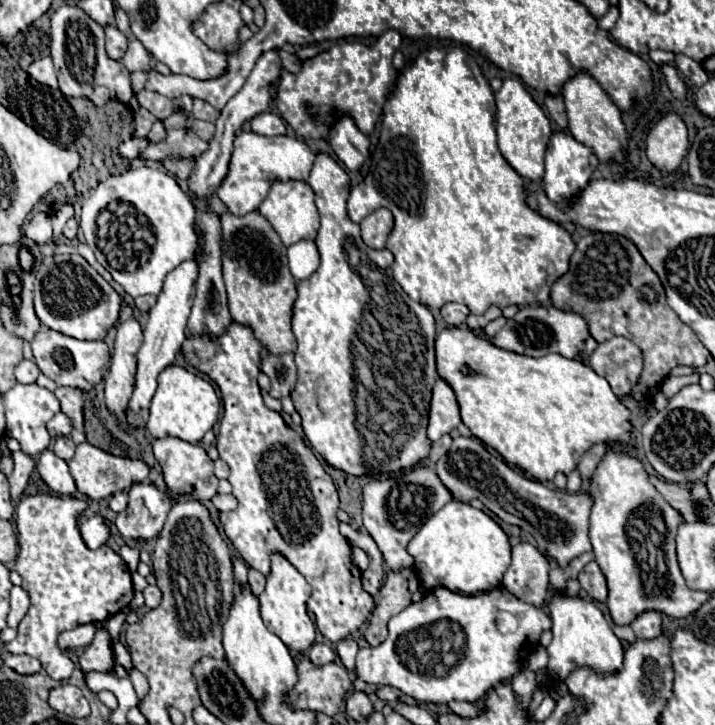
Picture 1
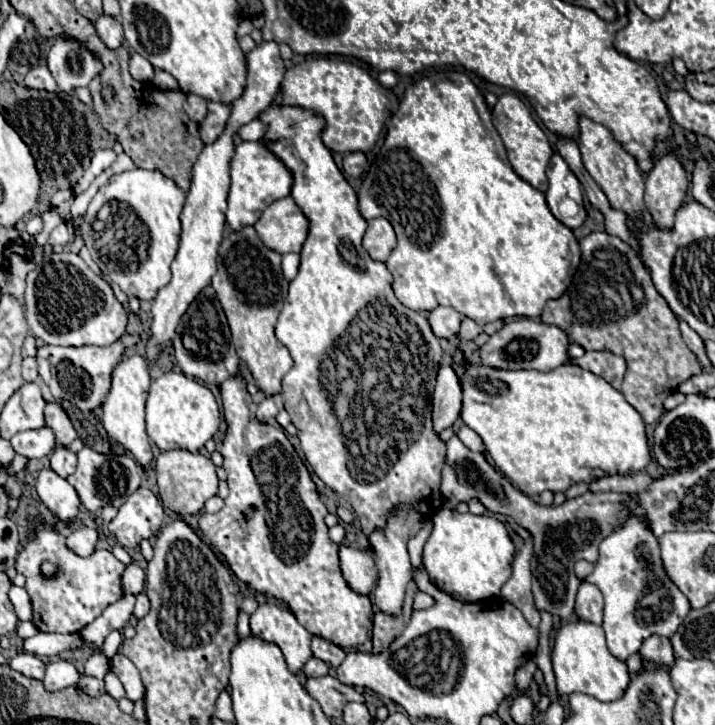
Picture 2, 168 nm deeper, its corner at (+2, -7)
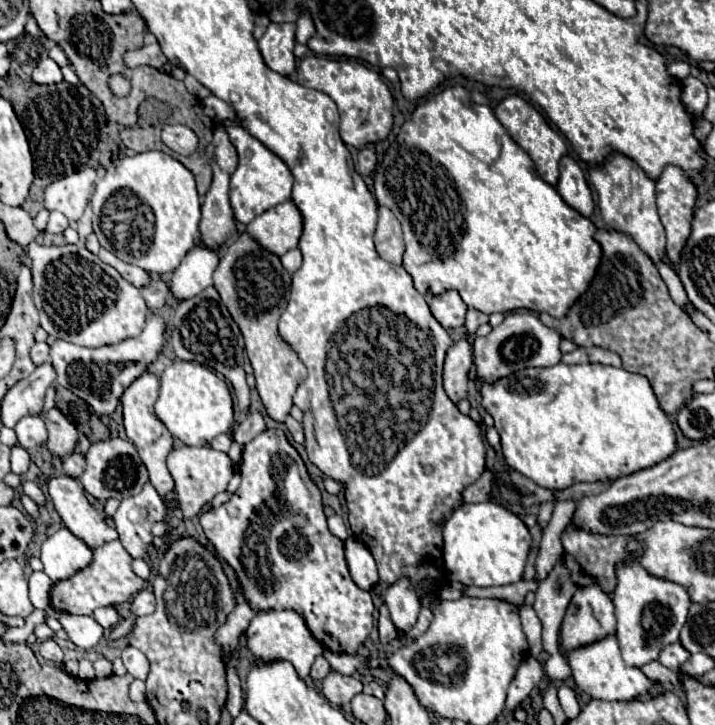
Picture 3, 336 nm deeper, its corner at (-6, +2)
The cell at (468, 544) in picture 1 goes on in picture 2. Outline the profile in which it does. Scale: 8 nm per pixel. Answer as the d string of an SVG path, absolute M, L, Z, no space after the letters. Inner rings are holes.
M446 507L432 517L432 533L424 545L422 561L430 581L448 595L468 603L498 597L502 585L512 573L512 559L514 543L498 519L490 515L458 513Z

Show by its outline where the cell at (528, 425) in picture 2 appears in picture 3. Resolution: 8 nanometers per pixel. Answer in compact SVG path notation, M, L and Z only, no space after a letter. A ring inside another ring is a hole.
M558 362L556 366L550 368L524 368L518 374L512 374L508 378L498 380L494 386L484 384L482 386L482 406L486 408L486 412L492 414L494 418L494 426L500 434L500 442L502 442L502 454L504 460L510 468L518 470L520 474L528 476L530 480L534 480L538 486L548 488L548 490L562 490L568 488L576 482L612 482L616 478L634 474L638 470L650 468L662 460L666 460L668 456L672 456L676 452L676 432L674 426L668 418L668 414L664 410L660 410L658 398L654 396L654 390L648 382L648 378L644 378L642 374L634 374L634 372L626 372L622 368L614 368L614 366L604 366L604 364L576 364L576 366L568 366L564 362Z

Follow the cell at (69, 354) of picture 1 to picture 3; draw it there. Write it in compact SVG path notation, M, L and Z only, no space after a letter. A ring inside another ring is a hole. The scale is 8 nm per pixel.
M150 314L144 332L136 338L102 348L82 348L66 340L56 340L50 348L50 360L58 374L60 386L80 396L100 416L112 416L112 412L120 404L120 396L124 394L124 390L136 378L140 378L140 374L144 374L148 366L158 358L158 354L166 346L166 338L168 338L168 330L164 318L160 314Z

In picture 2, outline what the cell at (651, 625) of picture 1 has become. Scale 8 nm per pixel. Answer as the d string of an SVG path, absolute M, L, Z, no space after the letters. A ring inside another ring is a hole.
M650 635L640 647L640 655L644 661L650 661L656 665L670 665L676 659L670 639L664 639L660 635Z

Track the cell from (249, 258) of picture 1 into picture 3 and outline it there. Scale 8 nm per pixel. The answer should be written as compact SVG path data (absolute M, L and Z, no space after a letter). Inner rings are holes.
M244 232L234 244L222 248L220 264L214 272L214 288L244 336L246 352L254 368L256 390L264 402L266 414L274 422L284 422L292 410L292 396L306 374L304 364L278 334L278 318L288 304L290 274L284 270L278 256L264 250L248 232Z

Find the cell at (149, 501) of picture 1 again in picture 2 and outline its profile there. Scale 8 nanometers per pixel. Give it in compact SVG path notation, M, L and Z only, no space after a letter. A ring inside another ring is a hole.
M140 487L118 509L118 515L108 523L108 529L124 549L134 549L142 539L156 537L162 523L162 503L148 487Z

